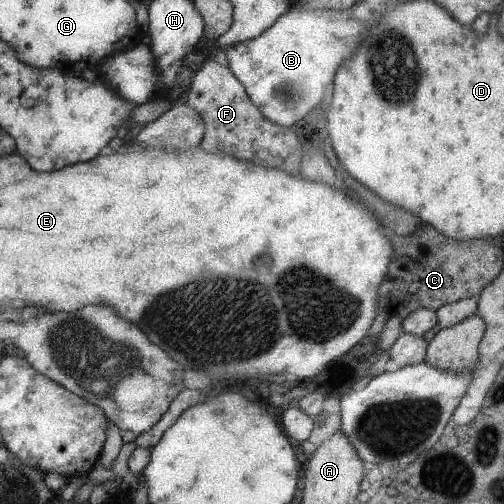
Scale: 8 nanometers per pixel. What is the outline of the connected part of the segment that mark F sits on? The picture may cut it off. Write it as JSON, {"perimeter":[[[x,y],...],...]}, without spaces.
{"perimeter":[[[213,56],[205,59],[199,57],[198,61],[200,68],[193,75],[191,86],[183,99],[203,120],[204,132],[199,148],[203,148],[205,152],[221,150],[233,158],[265,168],[279,168],[289,175],[300,177],[301,148],[295,133],[287,126],[267,120],[253,106],[243,86],[228,70],[227,65],[218,64]]]}

